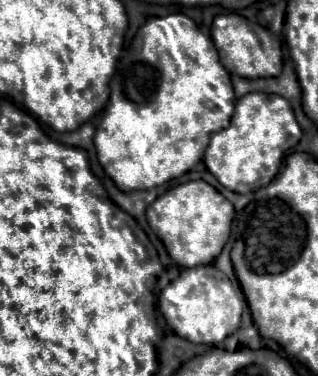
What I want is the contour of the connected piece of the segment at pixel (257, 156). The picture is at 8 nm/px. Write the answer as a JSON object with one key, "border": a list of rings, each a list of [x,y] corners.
{"border":[[[254,91],[236,101],[236,111],[230,127],[212,133],[204,153],[204,163],[226,189],[236,193],[252,193],[276,177],[284,151],[294,147],[300,137],[302,129],[286,99],[280,95]]]}

